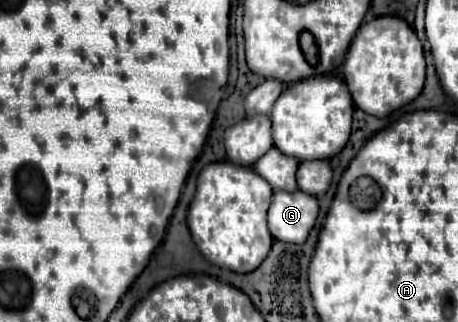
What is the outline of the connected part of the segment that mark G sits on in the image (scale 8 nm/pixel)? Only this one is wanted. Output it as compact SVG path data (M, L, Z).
M300 189L292 193L276 191L272 197L272 205L268 209L268 229L274 235L274 239L280 239L284 243L304 243L308 239L310 229L314 227L316 217L318 217L318 199L314 195L308 195Z

